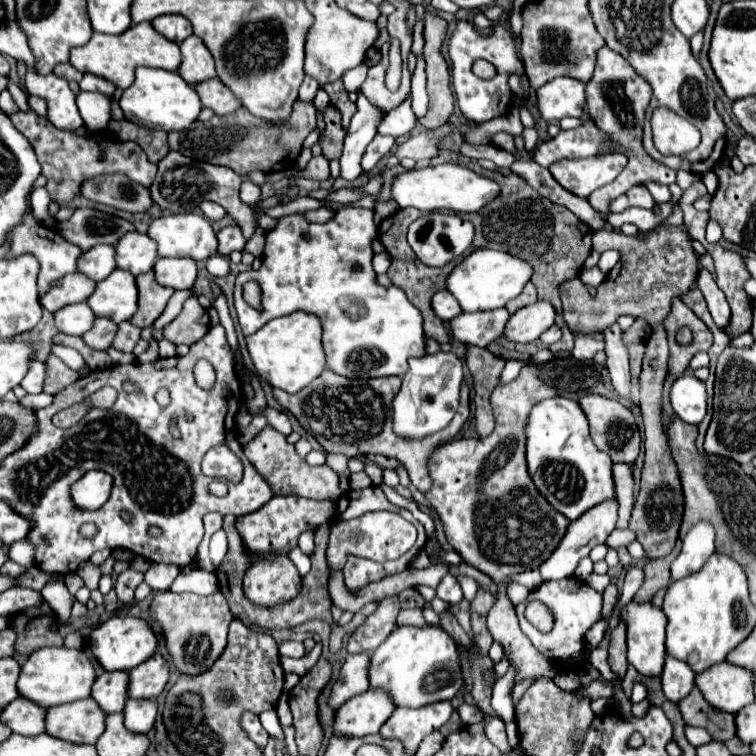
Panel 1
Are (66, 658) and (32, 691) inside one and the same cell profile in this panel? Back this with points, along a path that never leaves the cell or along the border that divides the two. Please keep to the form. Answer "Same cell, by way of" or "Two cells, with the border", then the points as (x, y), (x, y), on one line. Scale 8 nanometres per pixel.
Same cell, by way of (30, 689)

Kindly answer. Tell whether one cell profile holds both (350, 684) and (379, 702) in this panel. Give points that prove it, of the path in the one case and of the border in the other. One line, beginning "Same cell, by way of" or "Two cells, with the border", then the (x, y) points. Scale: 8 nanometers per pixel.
Two cells, with the border (336, 710), (341, 705), (344, 705), (345, 701), (351, 699), (351, 697), (356, 697), (370, 688)

